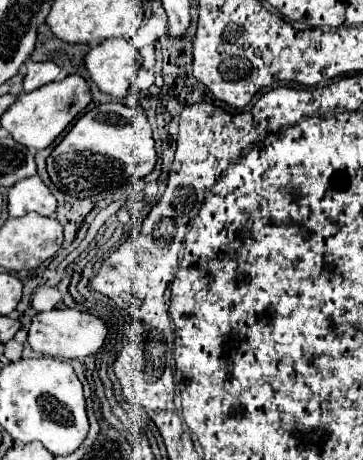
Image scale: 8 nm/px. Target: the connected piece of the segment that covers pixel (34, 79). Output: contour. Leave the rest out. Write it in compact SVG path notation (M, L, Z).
M28 62L28 72L24 76L24 92L32 92L48 82L54 82L60 68L54 62Z

